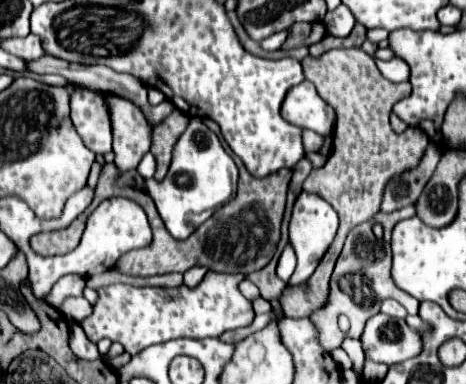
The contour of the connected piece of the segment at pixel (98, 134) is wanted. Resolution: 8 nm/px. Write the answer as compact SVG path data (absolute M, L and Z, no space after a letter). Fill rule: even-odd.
M90 89L74 91L70 97L70 119L84 145L96 155L112 151L112 127L100 93Z

